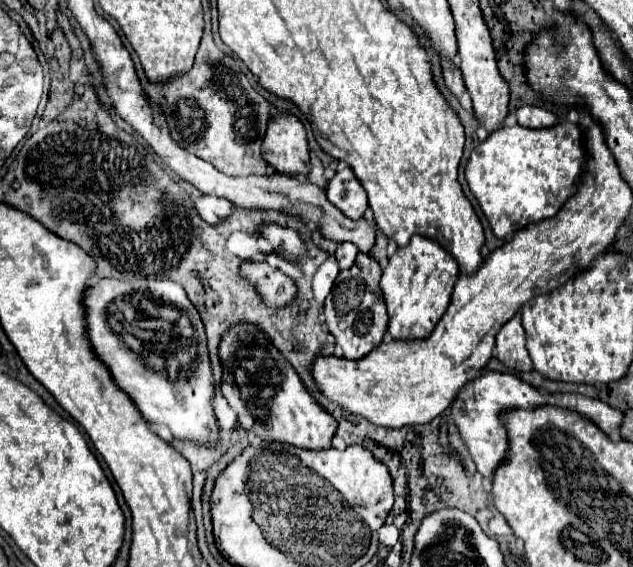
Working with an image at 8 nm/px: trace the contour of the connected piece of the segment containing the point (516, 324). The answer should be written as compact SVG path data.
M515 313L497 333L497 359L515 371L531 371L531 357L525 347L521 313Z

